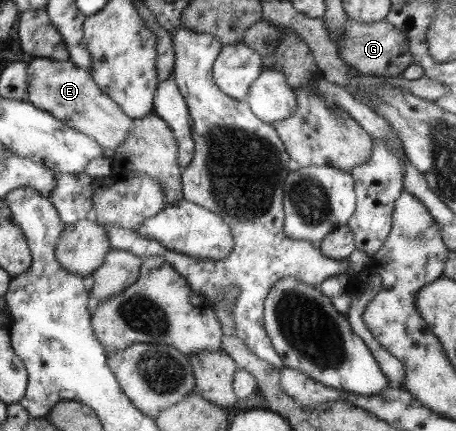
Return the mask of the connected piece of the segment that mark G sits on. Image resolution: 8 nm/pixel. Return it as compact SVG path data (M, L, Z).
M347 18L342 32L337 32L337 35L330 34L330 37L333 41L337 38L336 45L345 65L359 72L362 76L399 77L408 66L414 63L407 35L385 19L379 22L362 23Z

